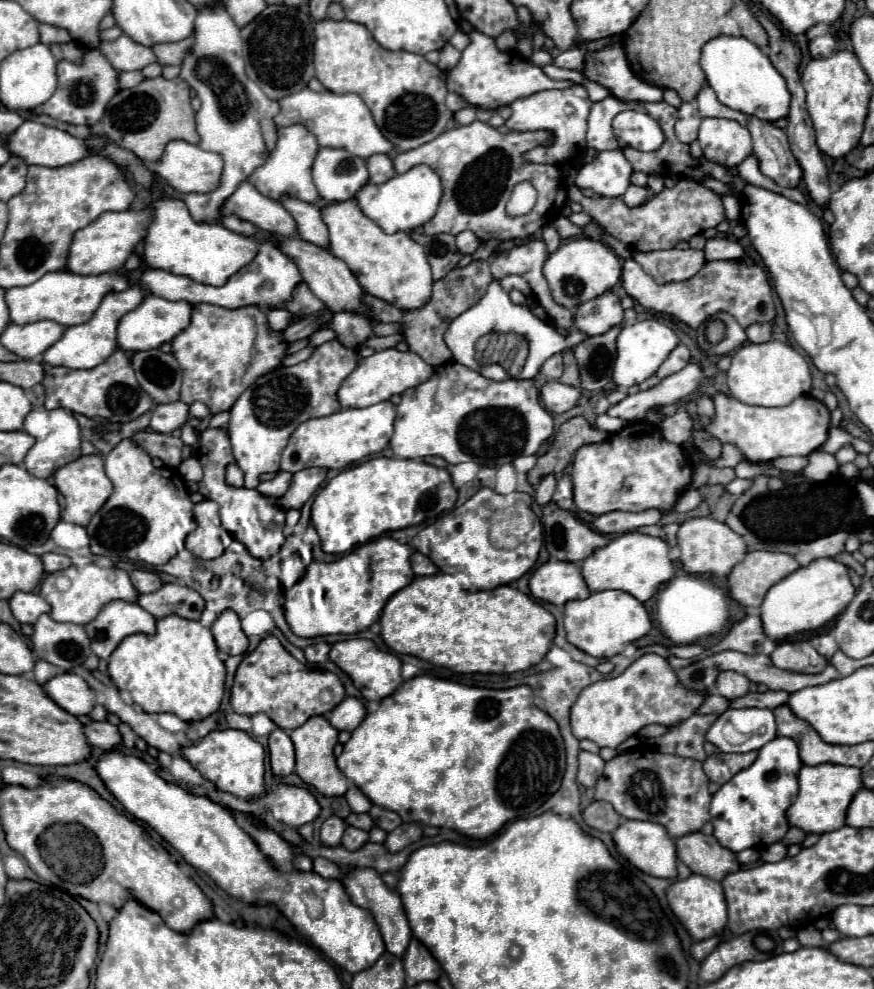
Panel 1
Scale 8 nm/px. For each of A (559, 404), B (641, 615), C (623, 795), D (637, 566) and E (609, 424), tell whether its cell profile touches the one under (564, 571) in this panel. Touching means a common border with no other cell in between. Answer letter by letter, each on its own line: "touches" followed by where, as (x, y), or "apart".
A: apart
B: touches (576, 599)
C: apart
D: touches (584, 578)
E: apart

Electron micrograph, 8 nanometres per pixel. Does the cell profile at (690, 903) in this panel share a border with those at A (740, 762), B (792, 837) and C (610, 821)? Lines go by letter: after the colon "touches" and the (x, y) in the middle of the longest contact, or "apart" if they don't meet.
A: apart
B: apart
C: apart

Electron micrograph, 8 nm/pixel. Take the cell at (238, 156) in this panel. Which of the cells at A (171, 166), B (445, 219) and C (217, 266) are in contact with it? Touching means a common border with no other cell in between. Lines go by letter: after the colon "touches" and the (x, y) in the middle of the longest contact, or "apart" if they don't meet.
A: touches (220, 176)
B: apart
C: touches (192, 216)

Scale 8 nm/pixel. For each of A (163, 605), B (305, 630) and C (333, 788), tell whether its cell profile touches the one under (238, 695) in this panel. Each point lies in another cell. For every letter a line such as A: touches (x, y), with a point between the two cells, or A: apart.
A: apart
B: apart
C: touches (306, 721)

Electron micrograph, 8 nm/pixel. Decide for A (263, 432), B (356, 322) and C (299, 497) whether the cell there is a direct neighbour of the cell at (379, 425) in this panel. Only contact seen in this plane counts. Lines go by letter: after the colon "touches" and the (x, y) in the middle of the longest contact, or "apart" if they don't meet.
A: touches (297, 427)
B: apart
C: touches (311, 467)

